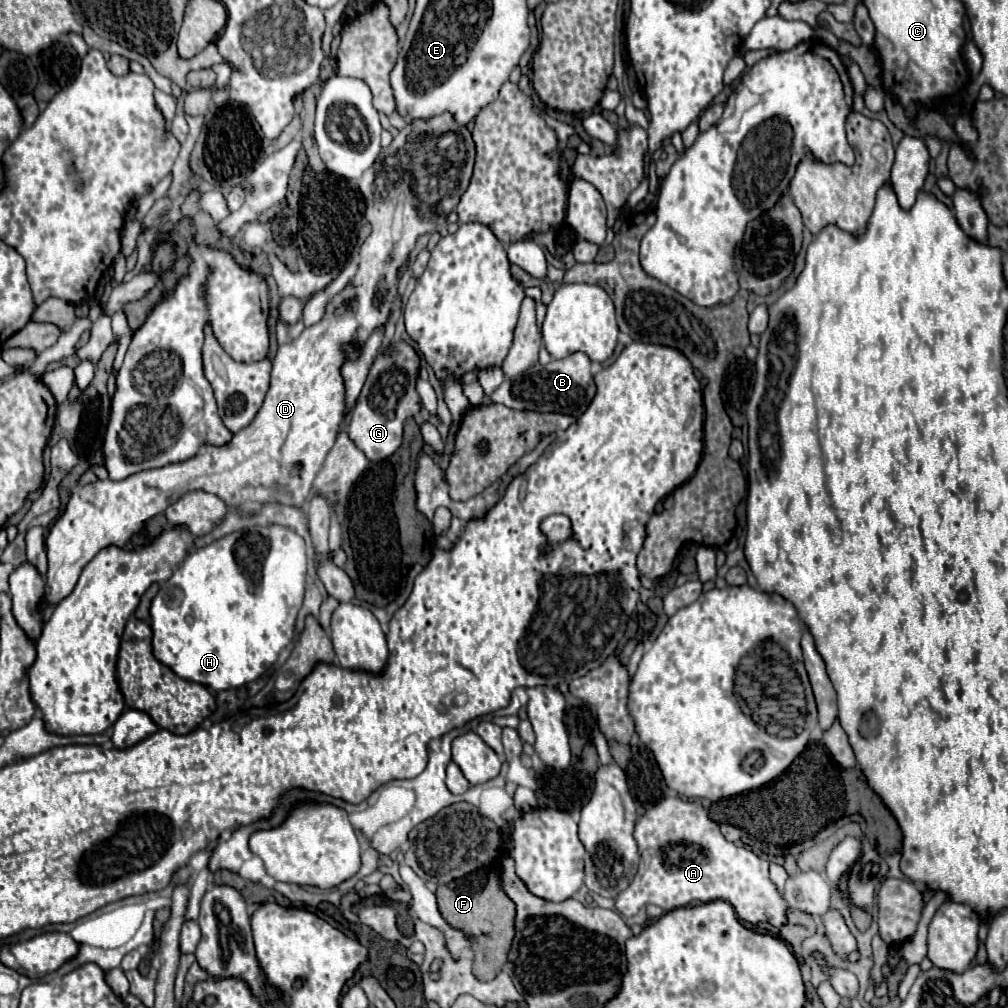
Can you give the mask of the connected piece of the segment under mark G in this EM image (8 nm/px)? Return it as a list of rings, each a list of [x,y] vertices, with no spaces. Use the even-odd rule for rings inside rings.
[[[394,343],[394,349],[396,353],[392,357],[378,355],[378,359],[374,361],[348,423],[348,437],[370,461],[382,461],[400,447],[404,421],[420,407],[416,393],[420,357],[406,343]]]

